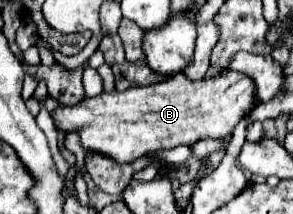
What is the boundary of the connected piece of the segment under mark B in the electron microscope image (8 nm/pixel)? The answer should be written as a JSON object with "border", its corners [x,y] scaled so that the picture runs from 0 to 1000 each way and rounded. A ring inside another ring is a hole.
{"border":[[[761,332],[727,369],[686,369],[686,379],[645,379],[625,341],[590,350],[584,369],[563,369],[549,388],[522,388],[502,407],[447,407],[433,425],[386,425],[386,435],[345,435],[331,453],[290,463],[249,500],[195,500],[181,565],[195,603],[249,612],[263,603],[276,621],[276,668],[290,696],[352,715],[406,762],[461,752],[481,724],[590,696],[611,678],[659,678],[679,650],[720,640],[775,640],[788,631],[795,593],[829,556],[843,509],[857,509],[870,472],[870,407],[850,360],[809,341],[809,332]]]}

